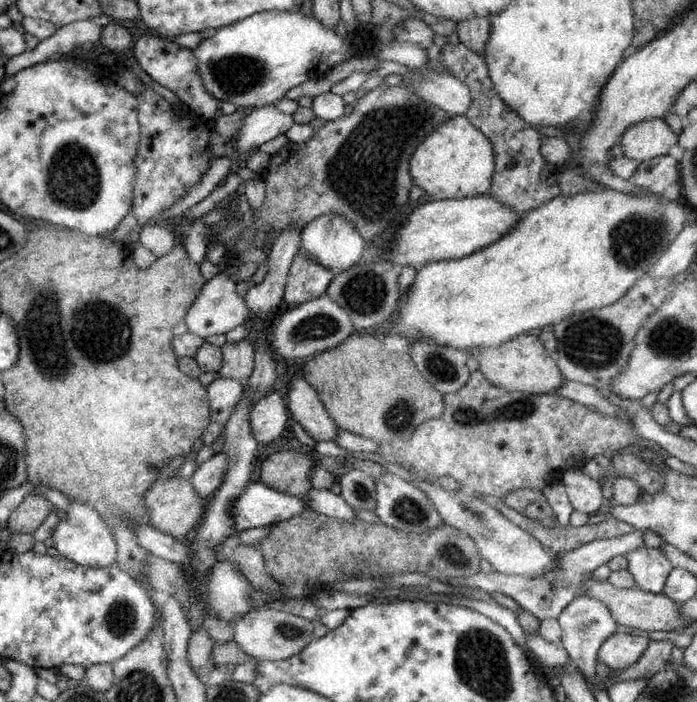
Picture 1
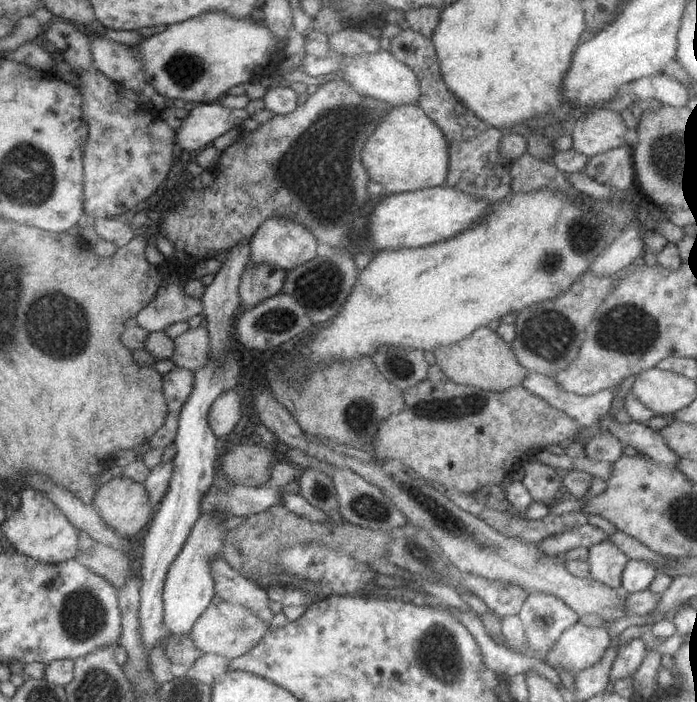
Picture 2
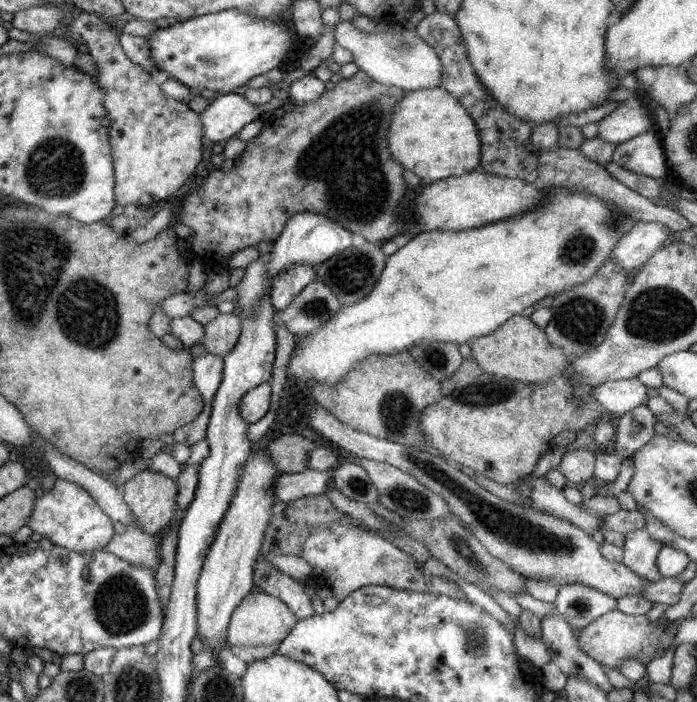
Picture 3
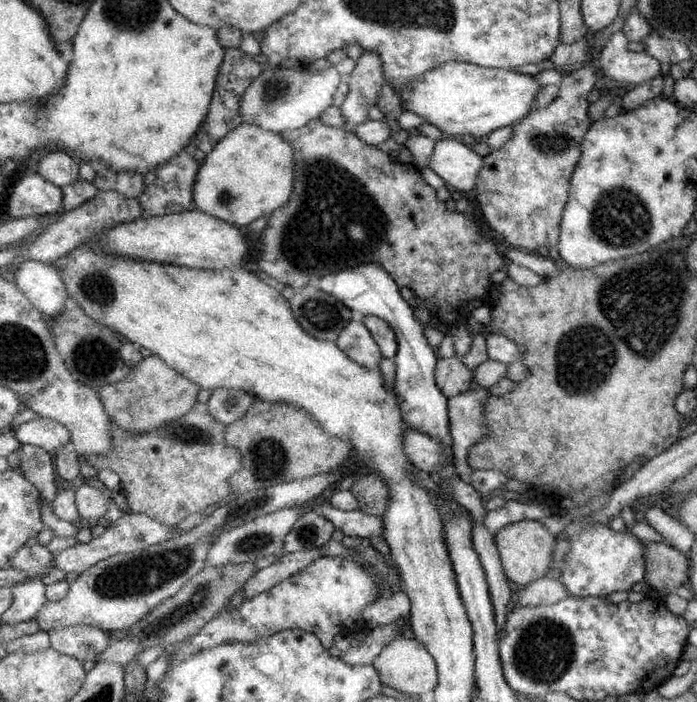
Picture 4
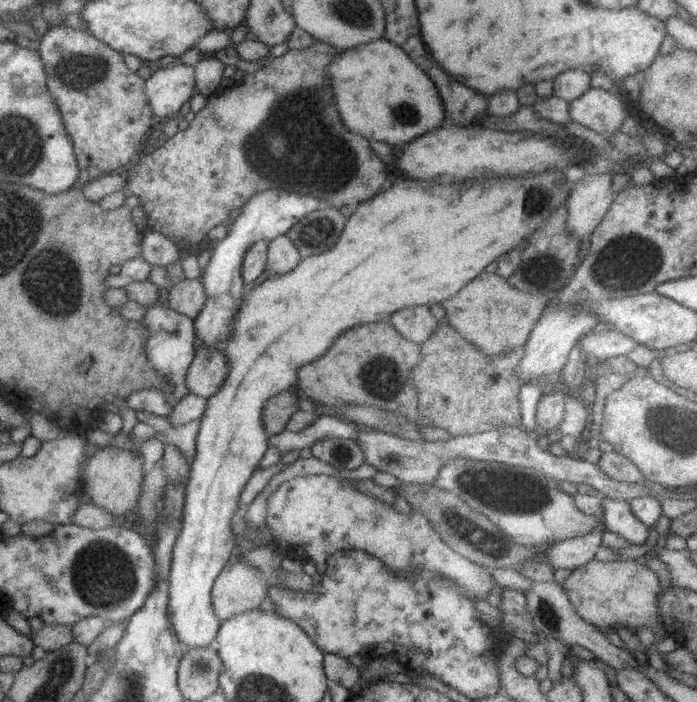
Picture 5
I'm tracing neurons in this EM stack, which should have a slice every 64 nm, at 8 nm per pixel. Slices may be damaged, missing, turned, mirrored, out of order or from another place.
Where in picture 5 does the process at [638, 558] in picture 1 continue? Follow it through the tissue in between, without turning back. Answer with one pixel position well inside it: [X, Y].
[617, 519]

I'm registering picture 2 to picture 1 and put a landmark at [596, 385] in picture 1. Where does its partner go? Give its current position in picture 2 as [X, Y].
[552, 377]

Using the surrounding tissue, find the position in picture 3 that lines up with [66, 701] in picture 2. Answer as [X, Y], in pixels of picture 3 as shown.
[102, 692]

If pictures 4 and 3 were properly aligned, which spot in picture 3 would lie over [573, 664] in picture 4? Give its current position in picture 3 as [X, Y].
[94, 616]

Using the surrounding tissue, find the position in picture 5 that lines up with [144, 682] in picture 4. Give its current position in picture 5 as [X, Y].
[503, 596]

